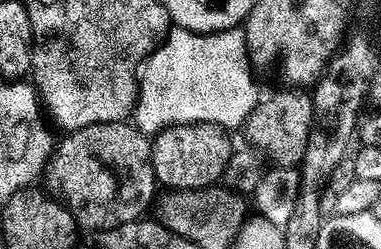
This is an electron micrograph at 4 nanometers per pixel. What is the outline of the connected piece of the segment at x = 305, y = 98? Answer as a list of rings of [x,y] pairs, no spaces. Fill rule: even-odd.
[[[285,87],[270,98],[259,100],[244,126],[244,134],[251,146],[257,149],[267,162],[278,167],[298,167],[308,147],[310,130],[314,127],[314,102],[311,94],[302,87]]]

